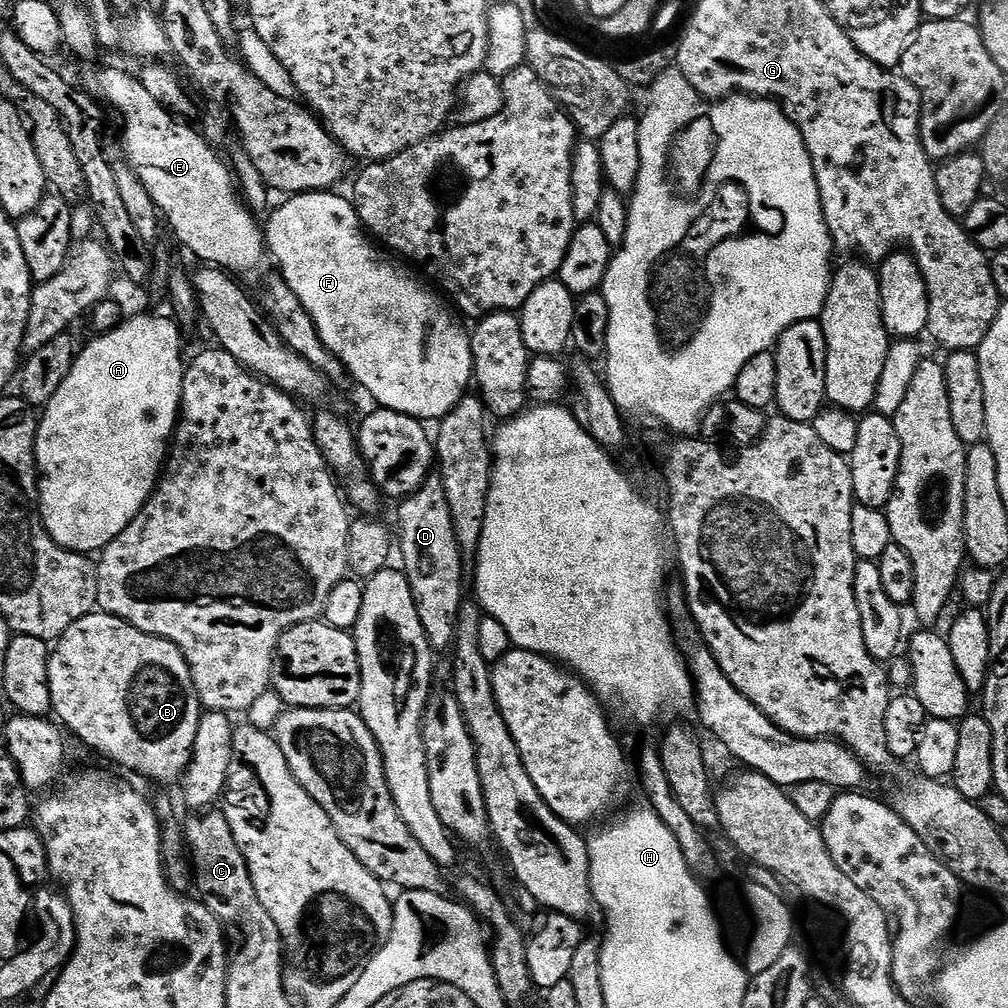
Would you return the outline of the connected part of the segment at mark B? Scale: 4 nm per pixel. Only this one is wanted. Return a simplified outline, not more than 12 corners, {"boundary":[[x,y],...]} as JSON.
{"boundary":[[108,612],[55,641],[55,719],[153,780],[202,705],[174,642]]}

